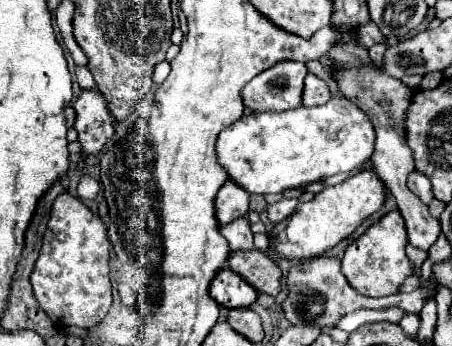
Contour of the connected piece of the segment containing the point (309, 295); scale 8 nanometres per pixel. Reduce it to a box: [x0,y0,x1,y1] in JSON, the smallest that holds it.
[282,257,436,327]

